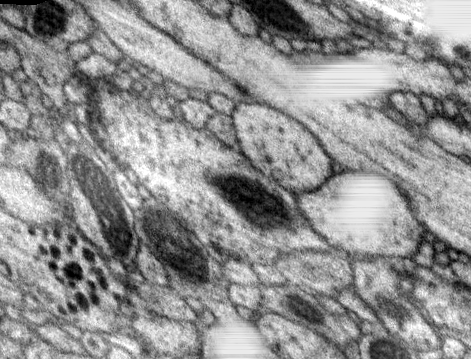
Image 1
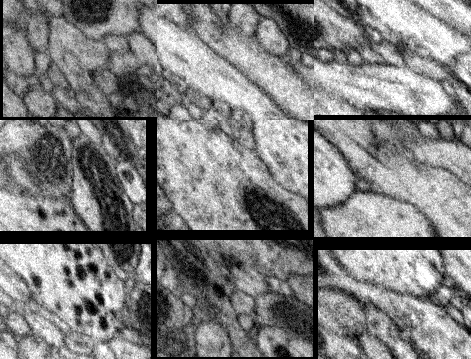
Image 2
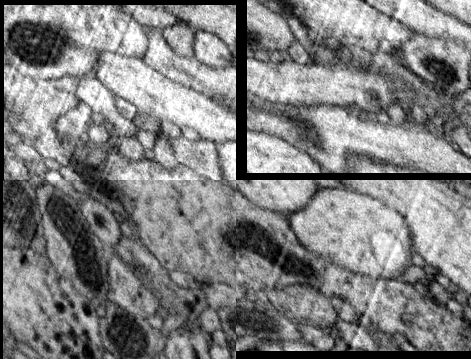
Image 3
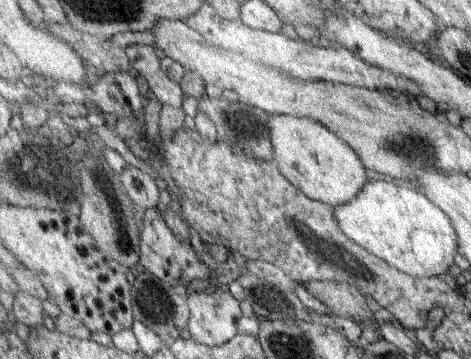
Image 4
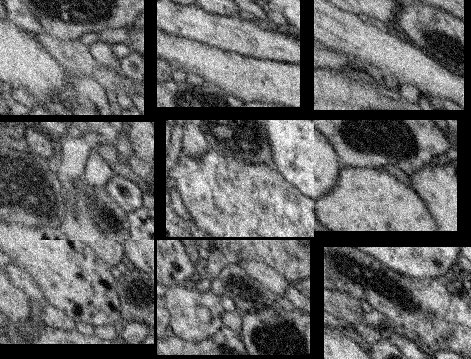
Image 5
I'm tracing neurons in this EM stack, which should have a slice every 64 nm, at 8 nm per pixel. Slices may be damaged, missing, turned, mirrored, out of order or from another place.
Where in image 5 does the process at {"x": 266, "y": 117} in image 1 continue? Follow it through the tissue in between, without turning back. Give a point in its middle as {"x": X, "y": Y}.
{"x": 311, "y": 155}

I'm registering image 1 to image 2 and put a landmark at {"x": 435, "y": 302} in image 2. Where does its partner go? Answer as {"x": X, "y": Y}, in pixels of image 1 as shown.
{"x": 425, "y": 260}

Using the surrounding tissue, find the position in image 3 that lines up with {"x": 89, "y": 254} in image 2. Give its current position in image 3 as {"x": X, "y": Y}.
{"x": 61, "y": 283}

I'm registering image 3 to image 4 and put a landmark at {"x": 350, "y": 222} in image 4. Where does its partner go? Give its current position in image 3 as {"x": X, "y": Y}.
{"x": 312, "y": 232}

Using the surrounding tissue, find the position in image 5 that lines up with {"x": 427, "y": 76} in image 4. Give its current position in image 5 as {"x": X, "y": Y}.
{"x": 398, "y": 60}

